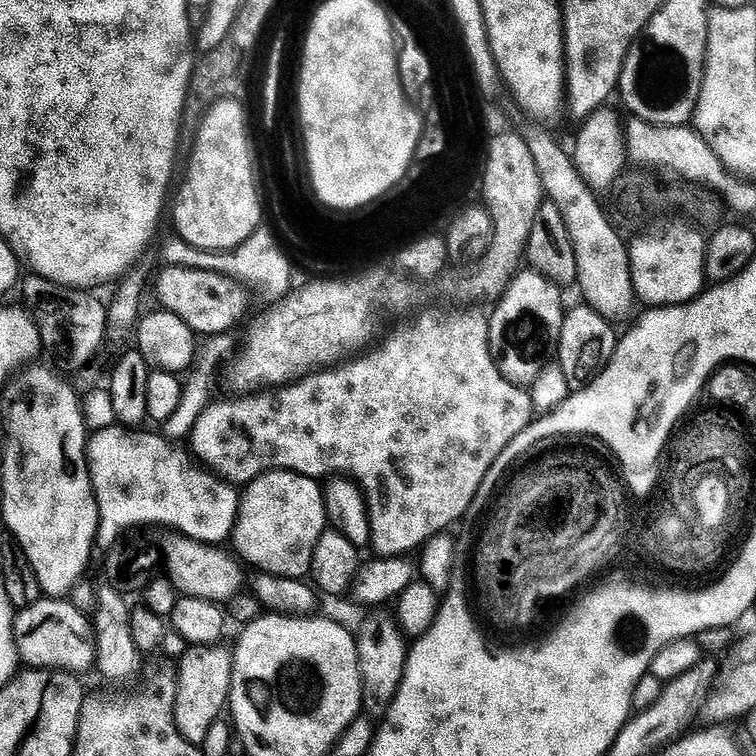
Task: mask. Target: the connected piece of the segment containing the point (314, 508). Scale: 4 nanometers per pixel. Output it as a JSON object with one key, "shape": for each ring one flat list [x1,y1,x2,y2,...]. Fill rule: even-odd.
{"shape":[[269,470,243,489,230,540,236,543,235,555,245,565,253,564,257,573,280,576,283,580,304,580,311,573,314,546,330,524,321,485,316,485,312,478,298,472]]}

